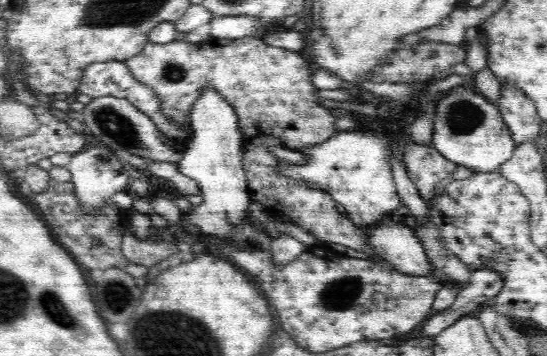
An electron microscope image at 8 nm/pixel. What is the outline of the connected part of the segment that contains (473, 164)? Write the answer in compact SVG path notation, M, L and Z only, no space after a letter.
M466 85L455 86L449 91L446 96L443 94L436 107L432 145L451 163L468 167L474 173L498 171L513 155L516 145L495 102Z

